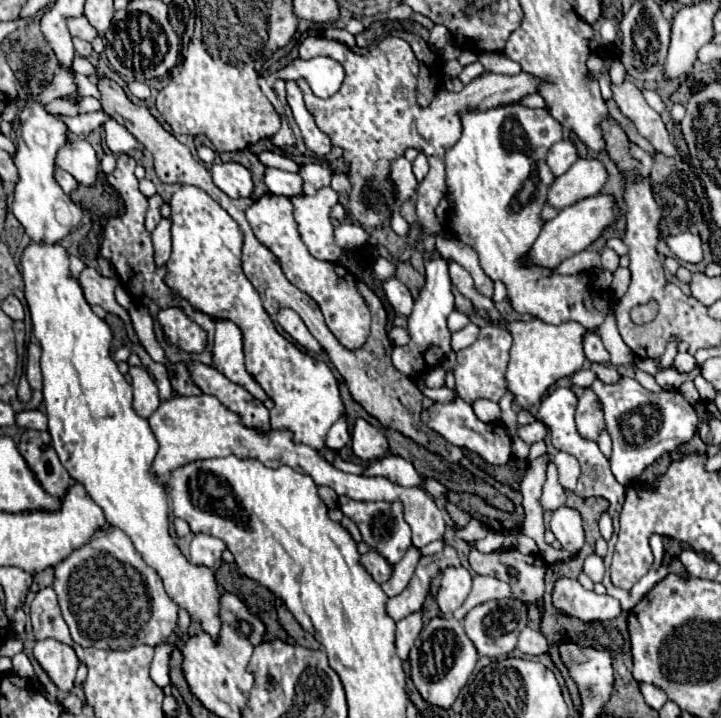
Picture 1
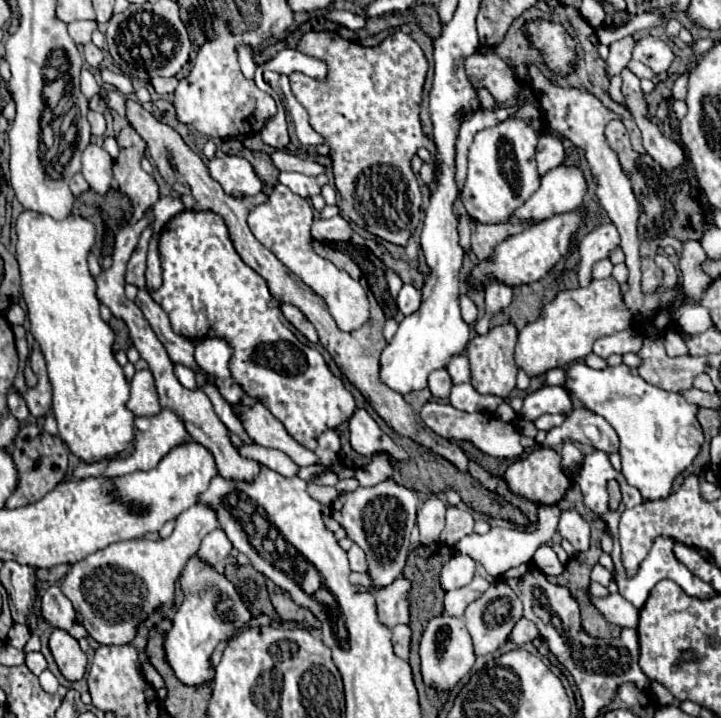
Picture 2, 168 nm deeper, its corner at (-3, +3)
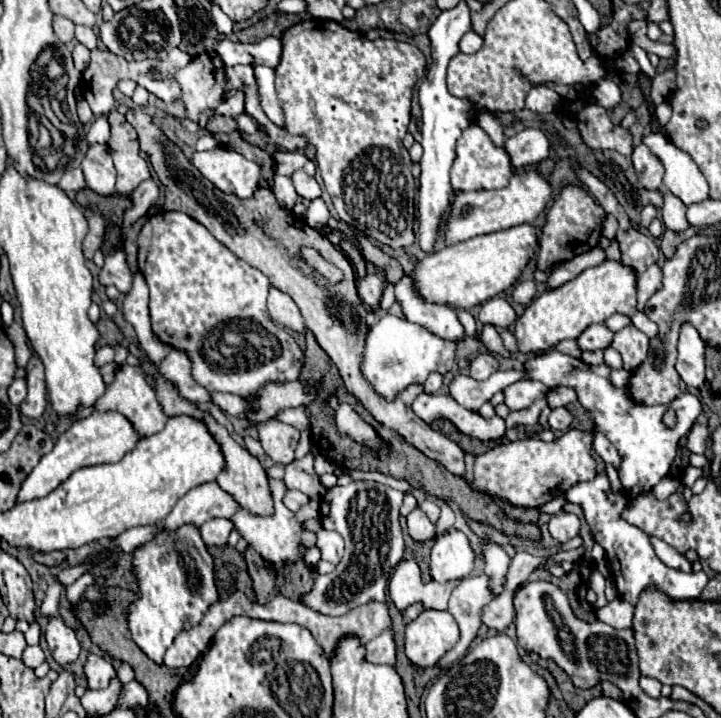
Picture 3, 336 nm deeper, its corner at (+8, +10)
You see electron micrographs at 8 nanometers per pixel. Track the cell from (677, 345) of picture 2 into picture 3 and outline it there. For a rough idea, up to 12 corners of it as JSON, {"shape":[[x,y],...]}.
{"shape":[[604,260],[534,298],[514,322],[522,354],[552,350],[592,322],[636,310],[636,276]]}

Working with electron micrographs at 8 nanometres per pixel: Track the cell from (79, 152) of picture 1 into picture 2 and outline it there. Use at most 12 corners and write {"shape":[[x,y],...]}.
{"shape":[[99,145],[83,151],[83,177],[93,191],[111,189],[113,159]]}

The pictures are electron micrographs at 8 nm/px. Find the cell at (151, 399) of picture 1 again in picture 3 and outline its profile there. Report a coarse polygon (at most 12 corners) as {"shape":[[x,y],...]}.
{"shape":[[120,366],[98,412],[124,414],[140,436],[166,426],[138,366]]}

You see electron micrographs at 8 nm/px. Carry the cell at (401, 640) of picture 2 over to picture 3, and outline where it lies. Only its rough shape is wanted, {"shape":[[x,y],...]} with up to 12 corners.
{"shape":[[392,628],[366,644],[370,662],[394,666]]}

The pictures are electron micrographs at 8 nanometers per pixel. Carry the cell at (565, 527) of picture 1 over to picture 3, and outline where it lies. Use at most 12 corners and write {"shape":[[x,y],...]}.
{"shape":[[558,512],[548,530],[558,542],[576,538],[580,520],[576,514]]}

